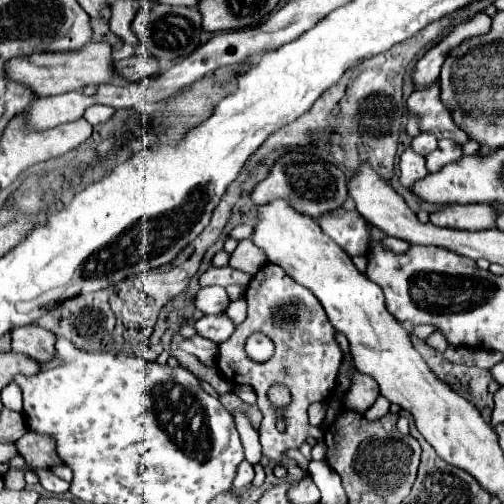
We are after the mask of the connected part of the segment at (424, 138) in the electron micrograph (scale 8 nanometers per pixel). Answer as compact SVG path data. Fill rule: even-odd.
M419 133L417 137L413 137L411 147L419 153L419 155L429 155L431 151L437 149L437 137L431 133Z

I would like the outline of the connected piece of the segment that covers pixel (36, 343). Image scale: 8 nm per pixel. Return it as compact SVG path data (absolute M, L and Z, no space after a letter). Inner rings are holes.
M37 323L31 325L19 325L11 329L13 349L19 353L25 353L41 363L49 363L55 357L55 335Z

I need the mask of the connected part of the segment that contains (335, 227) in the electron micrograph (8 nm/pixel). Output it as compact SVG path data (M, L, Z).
M331 211L321 219L321 229L351 257L367 251L367 223L357 211Z

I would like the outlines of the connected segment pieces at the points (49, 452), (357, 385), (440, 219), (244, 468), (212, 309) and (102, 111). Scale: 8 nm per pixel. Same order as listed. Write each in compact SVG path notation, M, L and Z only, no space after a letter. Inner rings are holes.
M27 431L15 445L19 453L25 457L27 465L51 467L61 463L61 459L55 453L55 441L51 441L45 435L35 435L33 431Z
M359 373L355 379L351 379L351 385L349 385L349 391L345 395L345 401L347 405L357 411L357 413L365 413L367 407L379 397L379 389L377 389L377 383L371 381L371 377Z
M445 205L429 215L429 221L439 227L455 229L487 229L497 221L493 205Z
M243 461L237 468L237 473L233 481L233 487L248 486L252 483L255 476L254 467L251 463Z
M211 285L211 287L201 287L195 295L195 305L201 309L205 315L217 315L223 313L229 305L229 297L225 287Z
M91 105L83 117L85 117L91 125L99 125L99 123L109 121L109 117L111 117L113 113L115 113L115 109L109 107L109 105Z

